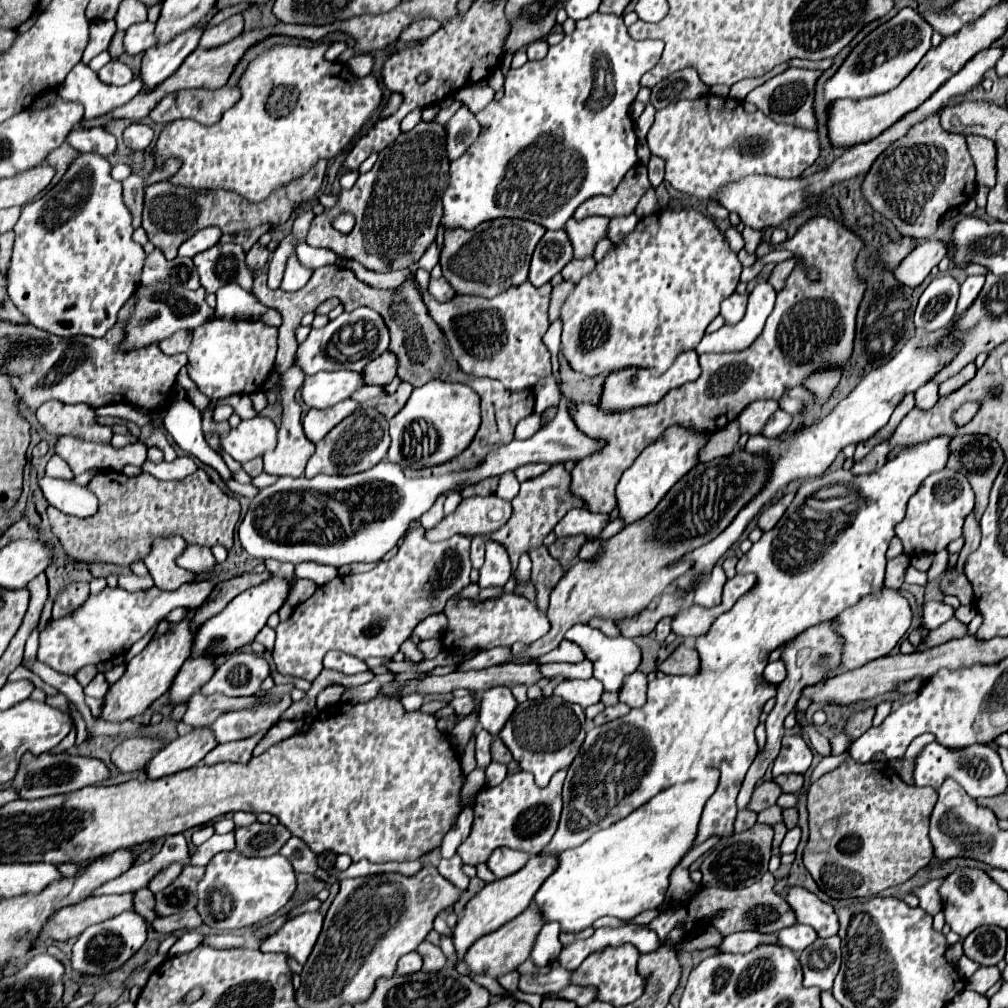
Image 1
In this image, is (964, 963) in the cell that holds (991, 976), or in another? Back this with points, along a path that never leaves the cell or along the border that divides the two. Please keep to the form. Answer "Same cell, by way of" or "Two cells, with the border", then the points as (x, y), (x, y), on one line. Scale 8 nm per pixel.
Two cells, with the border (965, 981), (968, 980), (968, 978), (971, 978), (976, 973), (976, 970), (978, 970), (979, 967)

